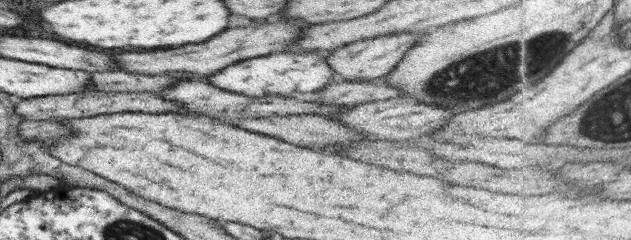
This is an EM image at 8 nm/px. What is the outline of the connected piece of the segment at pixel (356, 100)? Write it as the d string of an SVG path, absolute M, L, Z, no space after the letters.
M382 79L356 80L356 81L336 81L319 89L316 92L308 92L300 95L302 100L318 100L322 104L338 104L345 106L354 106L366 102L375 102L385 100L400 95L398 89L390 87L390 84L384 83Z

